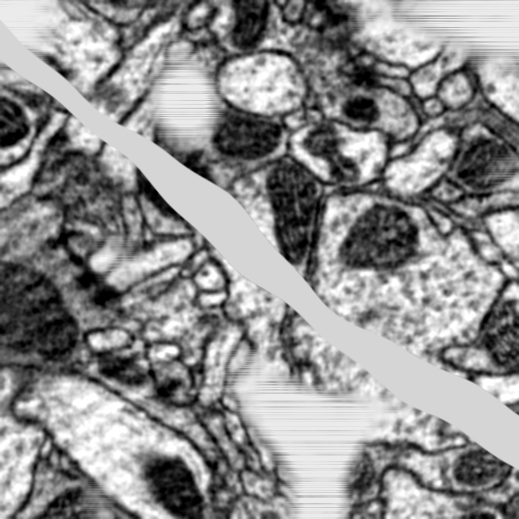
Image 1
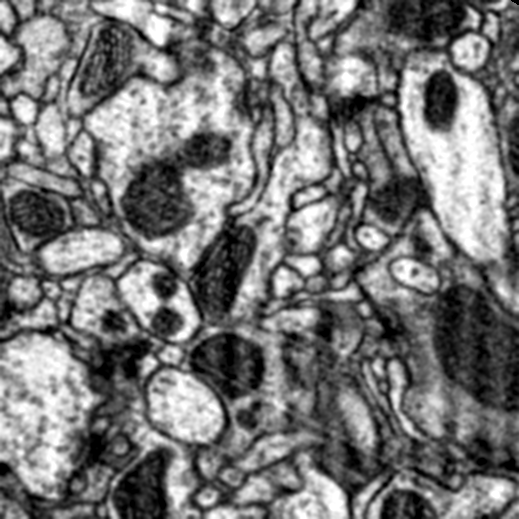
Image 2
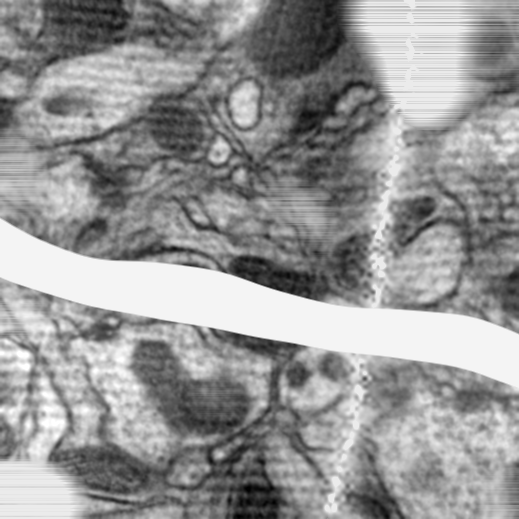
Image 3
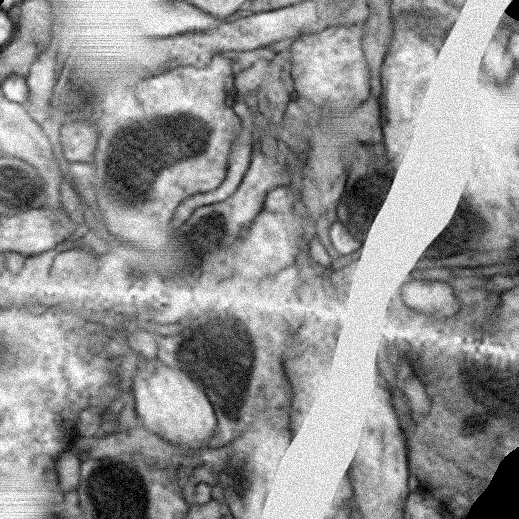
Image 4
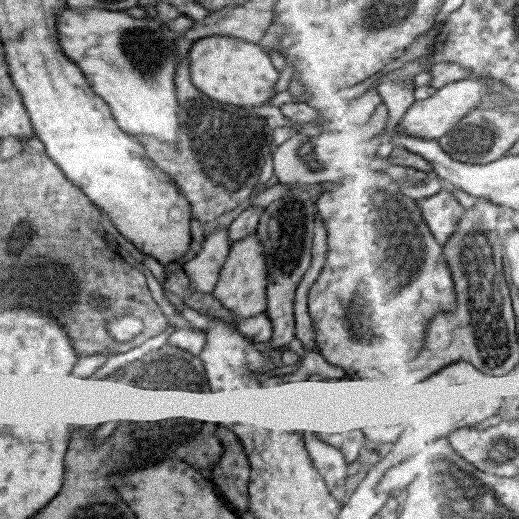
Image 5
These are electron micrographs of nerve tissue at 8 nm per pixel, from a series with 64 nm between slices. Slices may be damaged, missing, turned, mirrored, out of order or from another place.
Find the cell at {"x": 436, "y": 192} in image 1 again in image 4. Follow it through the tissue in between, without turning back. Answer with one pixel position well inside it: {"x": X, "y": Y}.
{"x": 69, "y": 202}

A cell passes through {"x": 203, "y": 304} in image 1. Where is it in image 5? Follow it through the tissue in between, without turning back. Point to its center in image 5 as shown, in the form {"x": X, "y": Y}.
{"x": 203, "y": 273}

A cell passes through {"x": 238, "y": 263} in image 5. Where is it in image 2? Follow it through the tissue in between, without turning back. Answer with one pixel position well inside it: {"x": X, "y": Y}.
{"x": 309, "y": 228}

